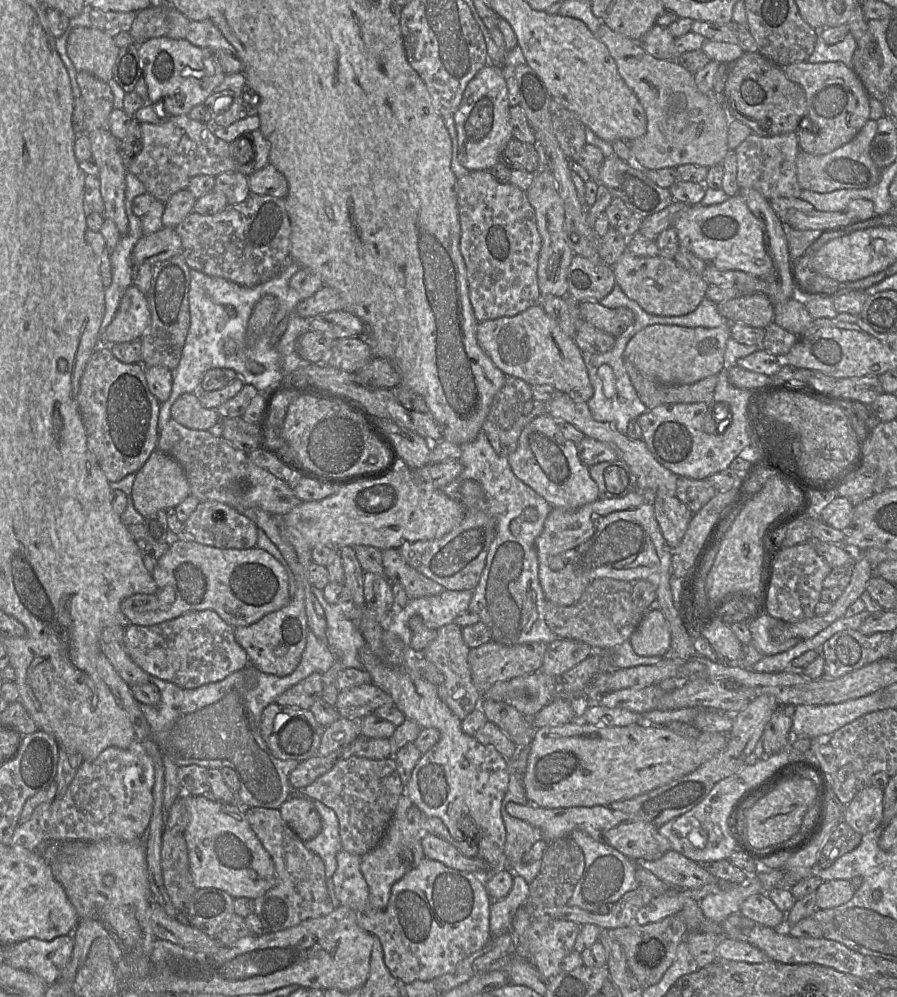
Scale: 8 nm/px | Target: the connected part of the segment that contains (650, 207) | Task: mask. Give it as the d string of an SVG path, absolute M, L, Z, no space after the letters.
M616 154L604 160L599 184L604 185L613 198L621 199L633 215L641 219L660 212L674 202L669 189L659 187L641 170L632 167Z

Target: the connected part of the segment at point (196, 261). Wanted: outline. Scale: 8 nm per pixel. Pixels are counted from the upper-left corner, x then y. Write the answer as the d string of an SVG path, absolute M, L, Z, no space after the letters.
M250 192L243 202L238 204L228 204L222 211L213 215L200 215L192 211L181 223L176 226L175 231L181 238L182 256L191 270L197 270L208 276L221 277L241 286L254 287L270 280L274 276L278 275L283 270L285 265L291 260L289 255L291 224L285 207L285 198L277 198L269 195L258 195Z

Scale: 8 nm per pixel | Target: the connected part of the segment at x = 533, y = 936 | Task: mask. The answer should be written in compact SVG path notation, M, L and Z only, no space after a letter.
M561 919L531 921L528 930L529 961L545 981L561 971L561 961L574 950L581 926Z

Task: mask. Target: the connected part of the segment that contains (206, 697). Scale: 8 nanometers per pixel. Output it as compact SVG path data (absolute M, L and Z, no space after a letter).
M308 628L307 643L297 668L289 675L279 677L260 672L257 675L257 685L253 689L246 688L241 670L230 674L219 682L209 683L194 689L186 689L174 683L150 676L150 683L158 688L161 700L155 706L144 705L139 702L140 710L145 716L151 736L163 756L169 757L178 767L198 765L204 768L221 769L232 768L239 777L240 789L236 794L236 801L243 809L263 807L279 809L292 791L289 782L291 771L297 768L299 761L280 760L274 757L265 743L260 730L262 712L266 706L275 703L278 696L290 687L299 683L312 673L326 673L335 662L335 656L327 642L319 640Z

